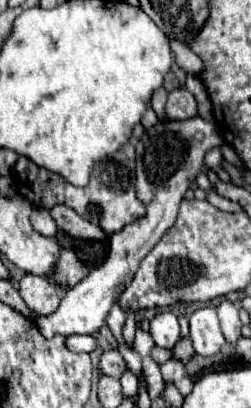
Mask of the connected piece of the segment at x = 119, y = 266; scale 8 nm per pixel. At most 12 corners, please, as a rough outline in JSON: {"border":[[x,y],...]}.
{"border":[[200,116],[158,122],[136,144],[146,216],[106,262],[36,318],[44,338],[96,334],[142,258],[222,144]]}

